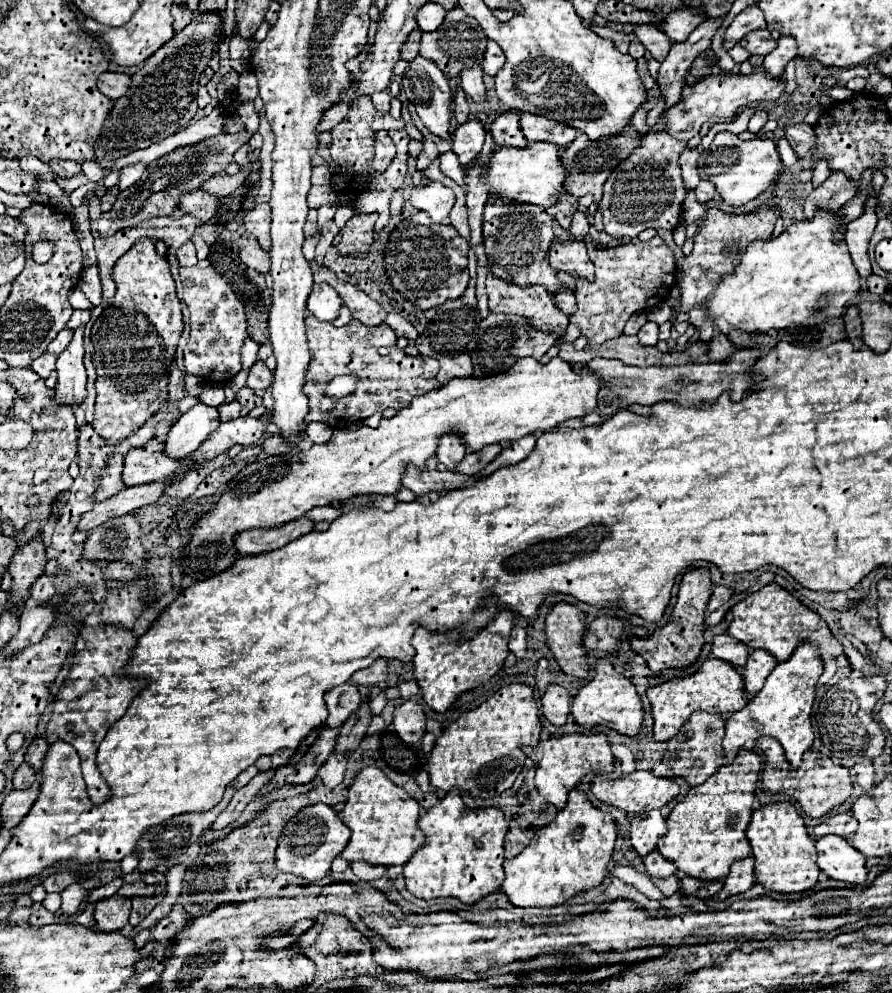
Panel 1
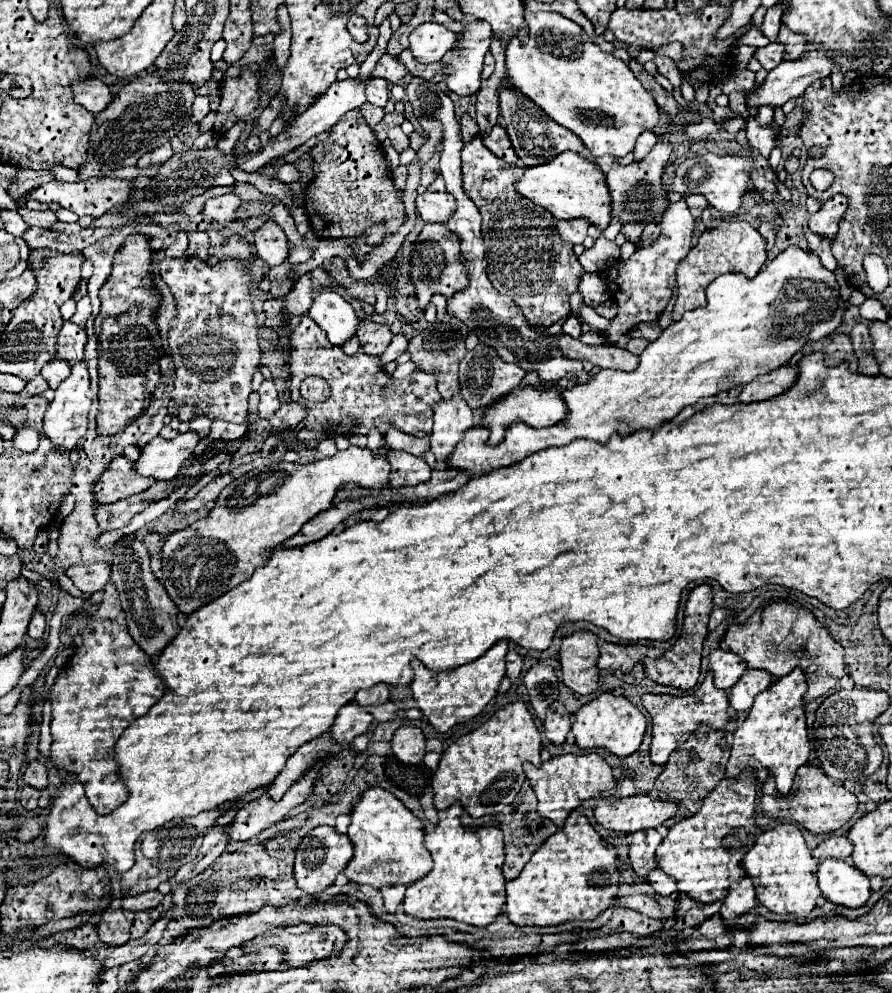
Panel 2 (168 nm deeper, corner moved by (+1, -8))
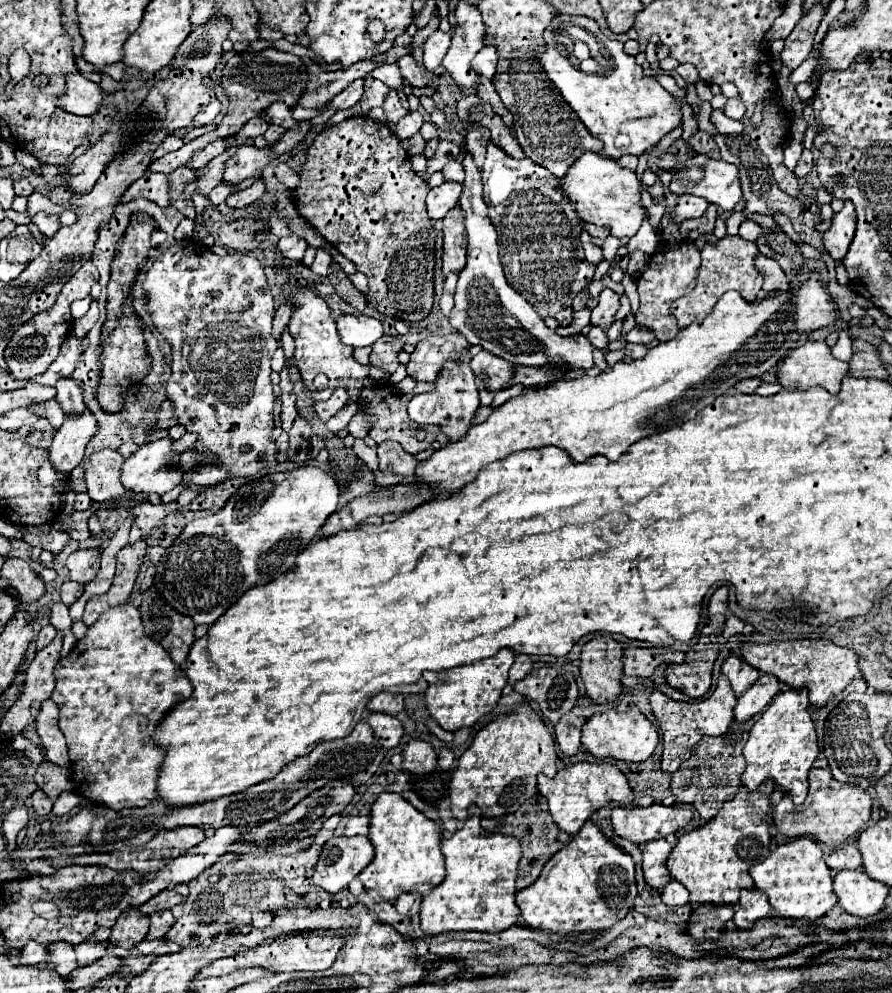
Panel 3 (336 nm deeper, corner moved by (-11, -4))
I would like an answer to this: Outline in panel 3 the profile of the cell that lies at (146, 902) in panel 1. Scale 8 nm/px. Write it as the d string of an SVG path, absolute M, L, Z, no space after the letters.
M171 910L153 912L153 914L149 914L149 920L151 920L151 928L149 928L149 932L147 932L147 940L165 936L165 934L169 932L169 928L173 926L173 922L175 922Z

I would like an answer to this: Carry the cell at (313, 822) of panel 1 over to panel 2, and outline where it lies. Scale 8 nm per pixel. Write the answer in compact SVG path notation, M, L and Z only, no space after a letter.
M317 826L313 828L297 848L297 858L295 858L295 878L297 884L303 892L307 894L319 894L327 886L331 886L337 878L339 872L349 864L353 856L353 844L345 834L339 834L335 828L329 826Z

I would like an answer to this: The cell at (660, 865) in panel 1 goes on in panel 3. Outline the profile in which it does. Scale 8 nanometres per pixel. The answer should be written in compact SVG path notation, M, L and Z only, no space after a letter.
M669 880L669 884L665 884L665 888L661 888L661 900L667 906L689 904L689 892L687 892L687 888L683 888L683 884Z

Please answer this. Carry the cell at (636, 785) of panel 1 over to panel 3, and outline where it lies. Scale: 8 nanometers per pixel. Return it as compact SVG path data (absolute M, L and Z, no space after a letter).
M651 804L647 808L613 808L611 824L615 832L635 844L645 844L645 840L665 838L679 832L693 818L693 810L685 806L665 806Z

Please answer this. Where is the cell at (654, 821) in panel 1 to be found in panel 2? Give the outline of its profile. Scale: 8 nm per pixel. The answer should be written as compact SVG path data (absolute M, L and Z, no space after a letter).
M641 830L635 832L629 846L629 860L631 868L639 878L645 878L651 870L657 868L655 850L661 844L661 836L657 830Z

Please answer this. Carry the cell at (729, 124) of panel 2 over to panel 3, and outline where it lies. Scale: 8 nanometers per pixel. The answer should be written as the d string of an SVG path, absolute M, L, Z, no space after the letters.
M713 110L711 122L715 124L715 128L717 128L721 134L741 134L741 132L745 130L745 126L741 124L741 120L729 118L723 110Z

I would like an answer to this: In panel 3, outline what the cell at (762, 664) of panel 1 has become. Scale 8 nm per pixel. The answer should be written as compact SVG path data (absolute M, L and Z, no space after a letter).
M773 674L759 676L759 680L737 700L735 720L745 722L745 720L753 718L755 714L763 712L777 692L779 692L777 676L773 676Z

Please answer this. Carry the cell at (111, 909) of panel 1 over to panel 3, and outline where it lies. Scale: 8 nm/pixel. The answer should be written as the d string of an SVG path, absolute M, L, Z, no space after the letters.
M127 908L127 912L123 912L117 918L115 926L111 928L109 942L121 948L133 948L137 942L145 938L147 930L149 930L149 918L141 914L137 908Z

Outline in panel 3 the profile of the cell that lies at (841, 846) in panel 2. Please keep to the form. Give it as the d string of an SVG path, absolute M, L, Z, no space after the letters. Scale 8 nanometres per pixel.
M845 844L843 848L831 852L827 856L827 866L835 872L839 870L855 870L855 868L861 868L861 854L859 854L859 848L857 844Z

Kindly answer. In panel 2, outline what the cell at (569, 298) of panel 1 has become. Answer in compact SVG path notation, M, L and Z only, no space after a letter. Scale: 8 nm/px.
M569 316L563 324L563 334L571 336L571 338L579 338L581 336L581 322L577 316Z

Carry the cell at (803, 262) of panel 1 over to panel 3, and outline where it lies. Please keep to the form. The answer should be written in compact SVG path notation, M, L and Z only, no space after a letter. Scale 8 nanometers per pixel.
M817 270L807 272L807 280L797 290L771 292L761 302L747 302L737 290L729 290L719 298L713 312L707 314L703 322L693 322L687 328L681 328L675 338L651 348L645 358L633 362L617 362L611 370L601 372L593 378L581 376L575 380L557 380L539 392L507 400L505 404L495 408L485 422L475 424L459 444L447 444L437 450L429 460L423 460L419 464L417 482L437 484L433 486L437 494L457 492L465 484L473 482L481 468L503 460L513 452L541 448L549 444L567 450L569 456L575 458L575 462L583 462L595 454L617 460L629 450L633 442L691 420L701 408L709 406L719 394L735 386L739 380L771 372L775 364L783 356L787 356L789 350L795 348L793 342L809 336L813 330L837 322L841 322L839 308L827 292L827 286L823 284L821 272Z

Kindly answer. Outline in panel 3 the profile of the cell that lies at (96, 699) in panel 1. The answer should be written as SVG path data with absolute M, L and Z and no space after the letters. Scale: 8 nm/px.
M125 602L103 612L103 616L89 626L87 636L77 640L71 654L55 666L55 680L57 686L51 698L61 710L59 728L67 738L75 792L91 802L105 804L111 810L151 804L157 798L155 776L163 760L163 750L153 744L151 732L167 710L171 710L179 700L191 696L191 682L187 680L185 670L177 666L159 644L145 636L139 610Z

